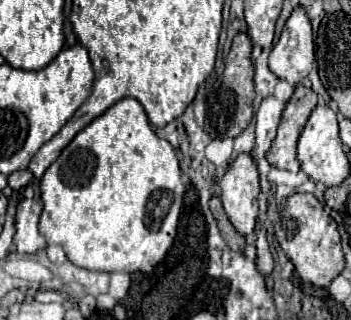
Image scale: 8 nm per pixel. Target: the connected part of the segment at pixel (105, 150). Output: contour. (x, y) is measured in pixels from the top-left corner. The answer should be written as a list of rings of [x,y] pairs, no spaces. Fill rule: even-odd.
[[[125,97],[95,117],[75,139],[61,151],[59,159],[41,177],[43,215],[39,231],[47,243],[61,245],[67,259],[91,271],[143,271],[149,273],[169,251],[185,185],[181,181],[179,161],[169,141],[155,135],[143,105]]]

